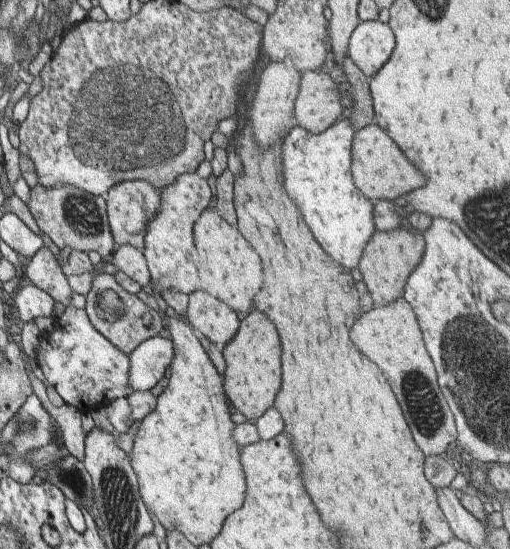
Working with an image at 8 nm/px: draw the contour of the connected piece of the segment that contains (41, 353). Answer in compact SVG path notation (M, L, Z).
M66 306L61 316L55 318L53 331L43 333L39 339L35 368L44 383L55 387L64 403L85 414L134 392L129 387L129 356L93 327L84 309Z

